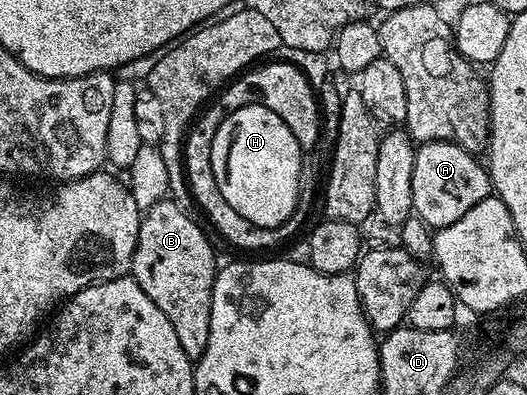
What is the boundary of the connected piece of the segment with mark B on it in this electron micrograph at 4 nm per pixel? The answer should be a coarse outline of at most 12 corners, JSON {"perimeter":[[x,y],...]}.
{"perimeter":[[173,200],[130,265],[191,360],[208,348],[214,250]]}

